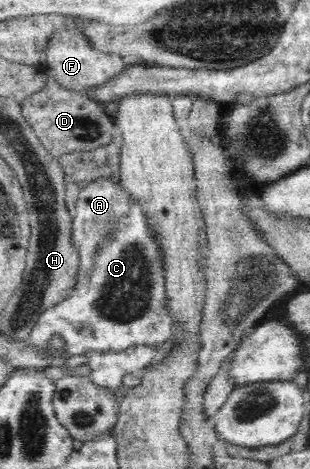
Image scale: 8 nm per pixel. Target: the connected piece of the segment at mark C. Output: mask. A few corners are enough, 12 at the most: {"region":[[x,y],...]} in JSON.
{"region":[[138,203],[30,341],[65,356],[172,341]]}

